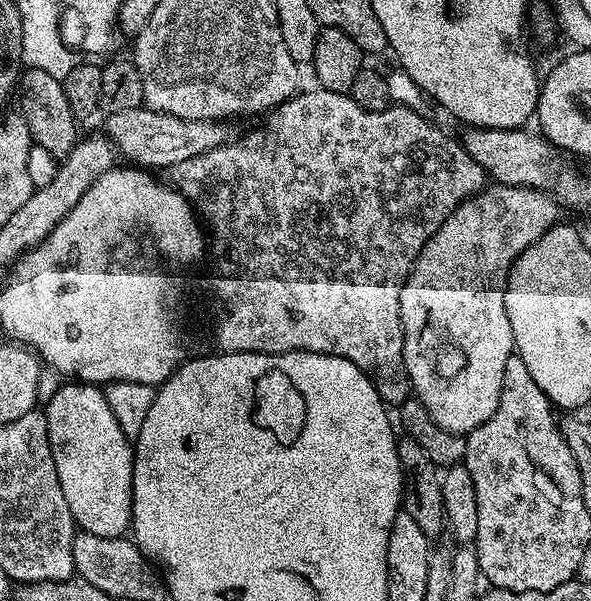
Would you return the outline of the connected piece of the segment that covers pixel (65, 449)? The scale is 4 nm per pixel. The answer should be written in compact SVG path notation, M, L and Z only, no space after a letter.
M81 380L67 381L59 387L50 402L45 403L44 413L56 476L60 476L61 491L64 492L64 500L68 500L68 512L72 512L75 527L79 531L89 531L92 526L90 514L118 514L112 530L115 535L125 535L131 529L134 447L132 439L125 434L119 420L113 415L106 390Z

